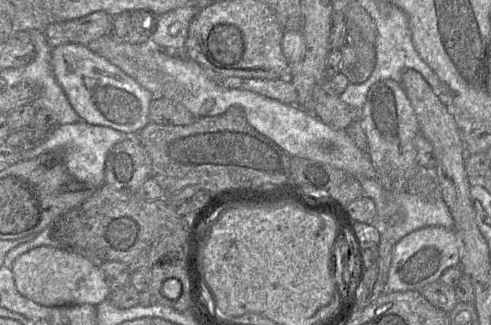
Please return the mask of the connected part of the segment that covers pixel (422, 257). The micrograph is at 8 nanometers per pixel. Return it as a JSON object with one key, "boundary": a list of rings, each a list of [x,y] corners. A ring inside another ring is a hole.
{"boundary":[[[429,226],[404,236],[393,248],[385,292],[420,291],[425,285],[438,281],[442,273],[460,264],[459,239],[453,229]]]}

